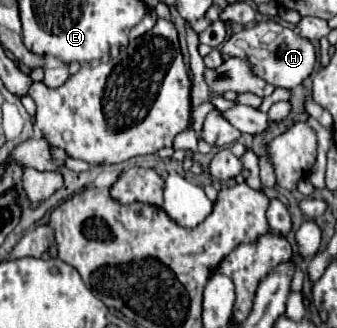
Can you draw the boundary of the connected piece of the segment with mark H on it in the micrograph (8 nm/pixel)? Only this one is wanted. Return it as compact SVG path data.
M266 20L266 22L256 22L246 26L244 30L232 34L224 44L222 52L226 56L236 56L242 60L248 60L254 74L264 78L272 86L280 88L296 88L306 80L316 64L316 50L310 40L300 36L296 30L282 26L276 20Z

